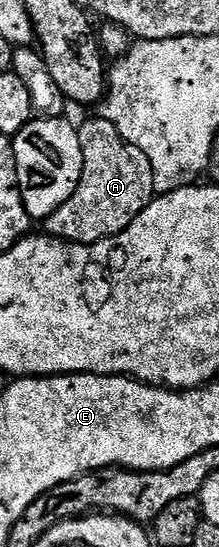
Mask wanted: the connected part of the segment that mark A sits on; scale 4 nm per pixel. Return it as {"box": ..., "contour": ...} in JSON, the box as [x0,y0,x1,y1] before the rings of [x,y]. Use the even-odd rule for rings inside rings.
{"box":[44,116,155,246],"contour":[[[97,116],[97,118],[91,119],[90,122],[80,123],[80,125],[77,126],[77,140],[79,142],[79,148],[81,149],[81,175],[79,176],[79,182],[72,196],[70,196],[52,216],[44,219],[44,233],[50,238],[61,238],[65,242],[78,242],[80,246],[93,246],[94,243],[101,241],[101,239],[106,236],[115,235],[126,230],[135,220],[135,216],[139,216],[139,212],[143,212],[143,208],[153,201],[155,197],[155,187],[153,185],[153,175],[144,156],[139,152],[139,148],[127,144],[127,140],[123,140],[119,136],[119,132],[105,117]]]}

